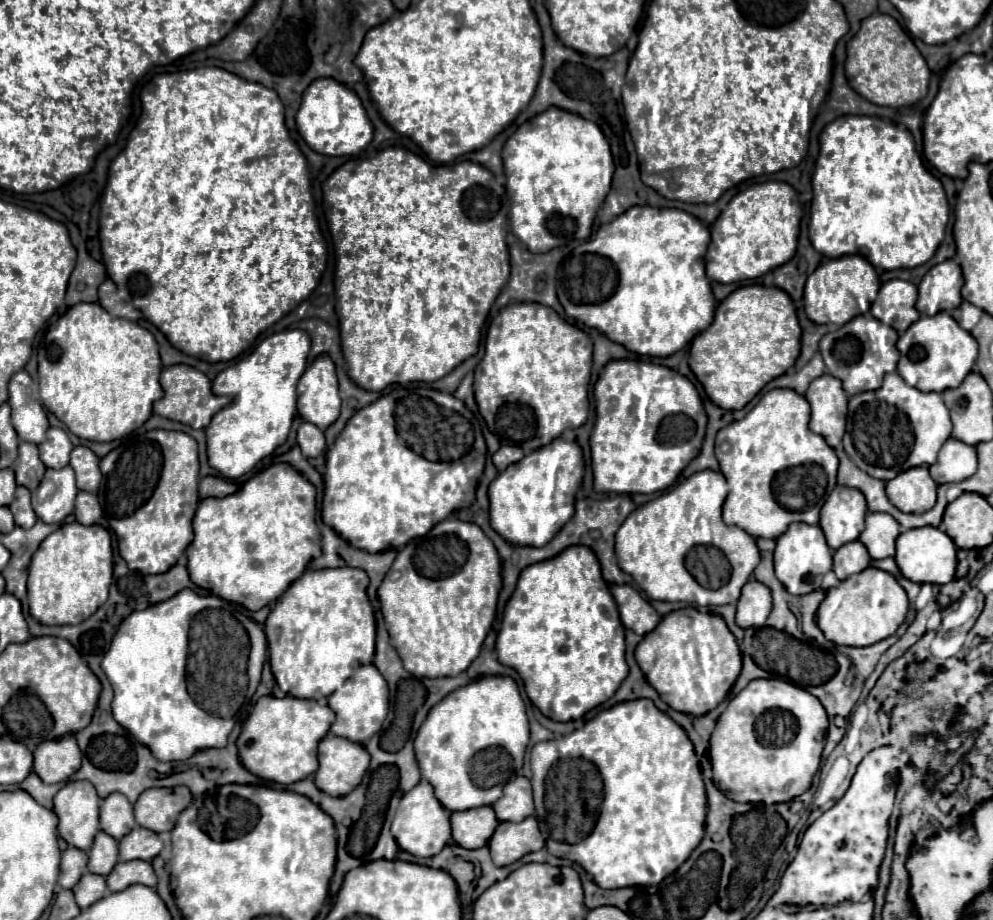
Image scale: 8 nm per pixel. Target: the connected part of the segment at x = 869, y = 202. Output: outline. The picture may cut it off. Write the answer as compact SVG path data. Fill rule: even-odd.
M846 115L846 117L838 117L836 121L828 123L820 135L820 155L816 161L816 171L812 175L812 191L814 191L814 199L812 199L812 207L810 207L810 241L814 245L814 249L826 257L844 257L844 255L862 255L866 259L870 259L870 263L878 269L904 269L904 267L918 267L922 263L926 263L938 249L940 241L944 239L944 229L946 223L950 219L950 207L948 207L948 199L944 193L944 187L940 183L938 177L930 175L930 171L924 167L916 145L914 145L914 137L908 129L900 129L894 123L886 123L880 117L866 117L866 115Z

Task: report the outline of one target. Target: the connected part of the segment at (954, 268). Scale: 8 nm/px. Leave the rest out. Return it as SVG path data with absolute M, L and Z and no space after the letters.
M952 259L944 261L944 263L938 263L934 265L926 275L924 279L920 281L918 285L918 301L916 301L916 309L922 313L922 315L936 315L940 311L952 311L956 309L960 303L962 303L962 295L960 295L960 289L962 289L962 273L960 273L960 265Z

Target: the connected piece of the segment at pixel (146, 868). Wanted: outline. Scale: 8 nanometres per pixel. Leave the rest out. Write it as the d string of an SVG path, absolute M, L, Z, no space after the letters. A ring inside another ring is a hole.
M140 859L130 861L130 863L120 861L114 867L114 871L106 877L106 883L108 883L110 891L122 891L134 883L156 887L156 875L148 861L140 861Z

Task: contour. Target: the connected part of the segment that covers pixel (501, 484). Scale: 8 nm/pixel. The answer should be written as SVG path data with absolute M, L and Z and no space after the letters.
M562 437L554 439L546 447L532 451L518 463L512 463L510 467L506 467L506 471L502 471L492 481L492 489L488 487L490 523L494 531L498 531L512 545L544 547L574 513L574 495L576 495L578 485L582 483L582 475L584 475L584 459L582 459L580 445L574 441L564 441Z

